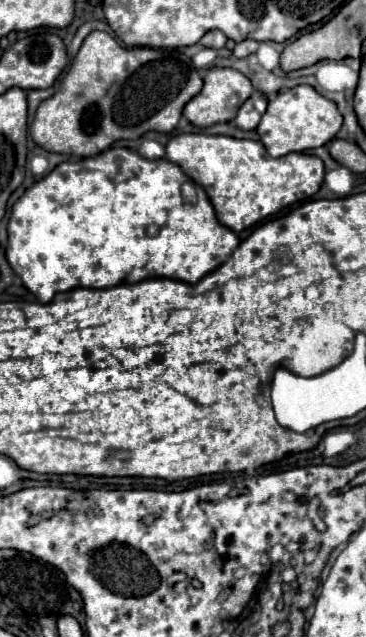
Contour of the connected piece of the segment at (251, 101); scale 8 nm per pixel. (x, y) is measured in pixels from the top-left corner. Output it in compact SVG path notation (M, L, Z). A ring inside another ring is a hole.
M253 93L241 107L239 107L239 113L237 113L237 117L233 119L235 121L235 125L237 127L241 127L241 129L255 129L257 125L259 125L259 121L261 121L261 115L263 115L263 107L267 105L267 99L265 99L265 95L261 95L261 93Z

